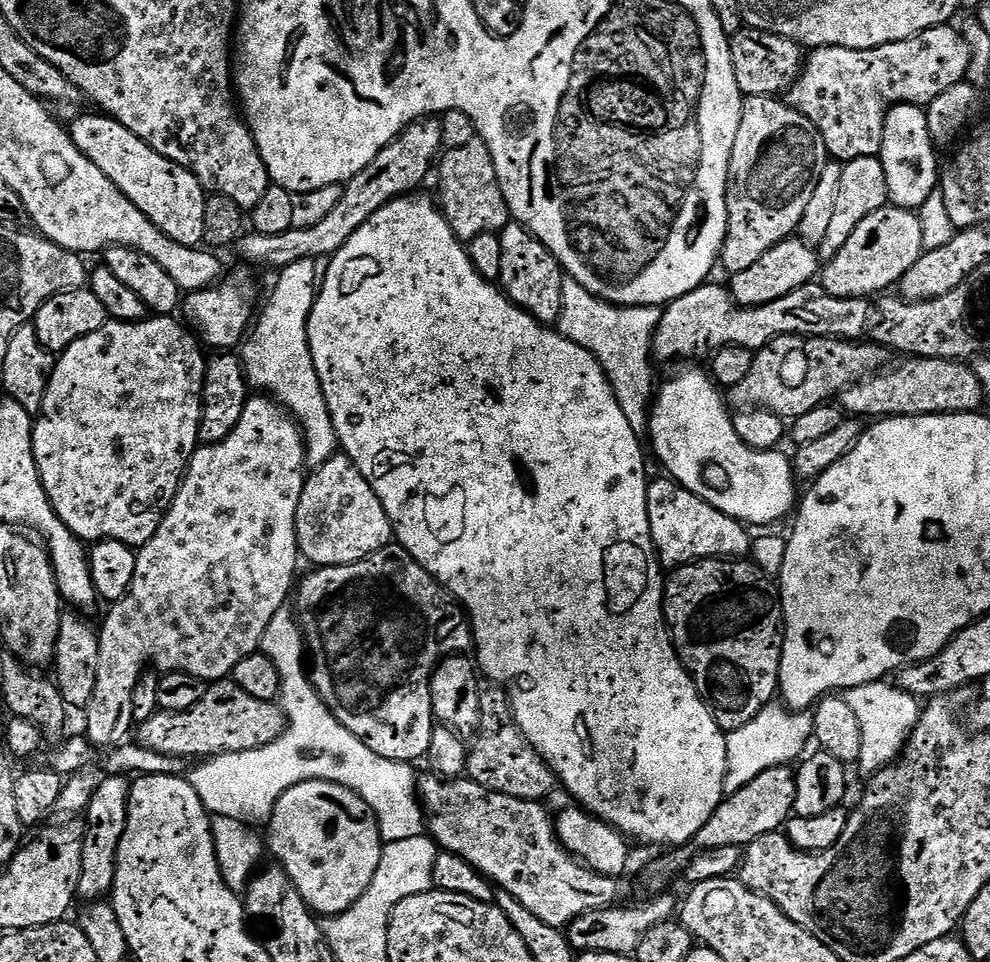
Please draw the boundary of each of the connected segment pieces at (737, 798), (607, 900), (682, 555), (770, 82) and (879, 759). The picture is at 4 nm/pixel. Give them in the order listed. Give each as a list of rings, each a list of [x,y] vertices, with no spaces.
[[[791,767],[768,768],[758,778],[746,782],[742,790],[725,795],[721,800],[718,810],[694,834],[691,842],[681,844],[675,850],[668,850],[664,857],[649,870],[644,876],[644,884],[652,890],[660,890],[667,880],[679,877],[685,868],[690,866],[690,862],[695,858],[698,850],[709,848],[718,850],[718,846],[738,846],[743,849],[745,846],[753,844],[762,834],[781,831],[792,819],[796,810],[796,772]]]
[[[439,774],[421,775],[418,780],[418,799],[426,813],[426,828],[433,840],[443,851],[453,852],[462,858],[466,858],[466,862],[470,862],[470,866],[474,866],[483,874],[487,880],[492,881],[493,885],[499,891],[506,894],[514,894],[514,898],[518,898],[518,902],[522,902],[522,906],[526,906],[526,910],[531,910],[537,918],[542,918],[542,922],[546,922],[546,926],[554,926],[561,930],[567,929],[568,925],[572,923],[574,918],[578,918],[587,912],[594,910],[602,910],[603,908],[610,908],[621,903],[620,900],[620,883],[621,881],[614,876],[603,876],[598,874],[592,868],[587,868],[586,865],[576,859],[567,852],[567,850],[560,844],[560,839],[556,837],[556,822],[553,813],[547,812],[544,809],[545,805],[538,800],[523,800],[522,798],[510,798],[506,794],[498,794],[494,790],[490,790],[481,784],[475,784],[471,778],[448,778]]]
[[[671,478],[664,480],[653,479],[648,486],[648,517],[650,518],[650,534],[656,547],[656,555],[659,556],[661,565],[671,570],[680,568],[683,564],[692,564],[696,560],[705,558],[744,558],[751,553],[754,539],[751,532],[741,521],[722,514],[710,502],[698,498],[698,494],[688,492],[680,484]]]
[[[746,26],[729,39],[729,44],[735,77],[738,80],[740,93],[745,97],[776,96],[787,93],[800,76],[804,50],[792,39]]]
[[[892,682],[863,684],[860,688],[847,689],[843,697],[846,702],[850,702],[854,714],[858,714],[858,726],[862,726],[862,754],[858,768],[864,774],[882,771],[886,765],[900,758],[904,745],[908,743],[908,736],[920,717],[921,701]]]

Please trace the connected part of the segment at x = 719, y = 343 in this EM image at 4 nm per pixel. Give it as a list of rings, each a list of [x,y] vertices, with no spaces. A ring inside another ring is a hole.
[[[705,282],[698,285],[690,294],[682,294],[682,298],[672,301],[661,311],[660,321],[656,332],[652,336],[651,355],[668,364],[671,360],[688,362],[691,356],[711,357],[724,348],[751,348],[759,350],[765,348],[774,338],[779,336],[830,336],[841,340],[860,340],[868,331],[870,304],[867,299],[838,298],[830,294],[823,283],[813,282],[778,298],[774,302],[766,302],[757,308],[744,308],[736,300],[727,287],[720,284]]]

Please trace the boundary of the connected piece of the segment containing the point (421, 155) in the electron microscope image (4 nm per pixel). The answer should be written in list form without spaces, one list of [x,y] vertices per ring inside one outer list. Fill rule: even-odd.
[[[425,118],[416,120],[410,126],[406,126],[386,147],[362,170],[362,174],[354,174],[354,178],[343,185],[344,193],[342,202],[309,228],[292,228],[286,234],[262,234],[253,231],[245,234],[238,241],[238,249],[248,260],[256,264],[269,264],[273,270],[279,270],[290,266],[294,262],[303,260],[316,260],[320,256],[333,257],[346,242],[350,242],[352,235],[359,230],[382,206],[386,206],[391,200],[398,200],[417,191],[416,188],[428,175],[433,175],[434,165],[441,155],[444,143],[442,142],[442,126],[439,119]]]

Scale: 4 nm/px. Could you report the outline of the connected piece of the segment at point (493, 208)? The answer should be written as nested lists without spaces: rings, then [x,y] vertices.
[[[477,138],[466,146],[447,149],[439,157],[438,176],[439,172],[440,196],[438,195],[438,204],[460,241],[467,242],[478,238],[478,234],[486,234],[487,232],[498,234],[508,225],[510,213],[506,206],[506,198],[502,194],[502,186],[498,186],[498,174],[494,170],[494,158],[490,158],[490,150],[484,140]]]

